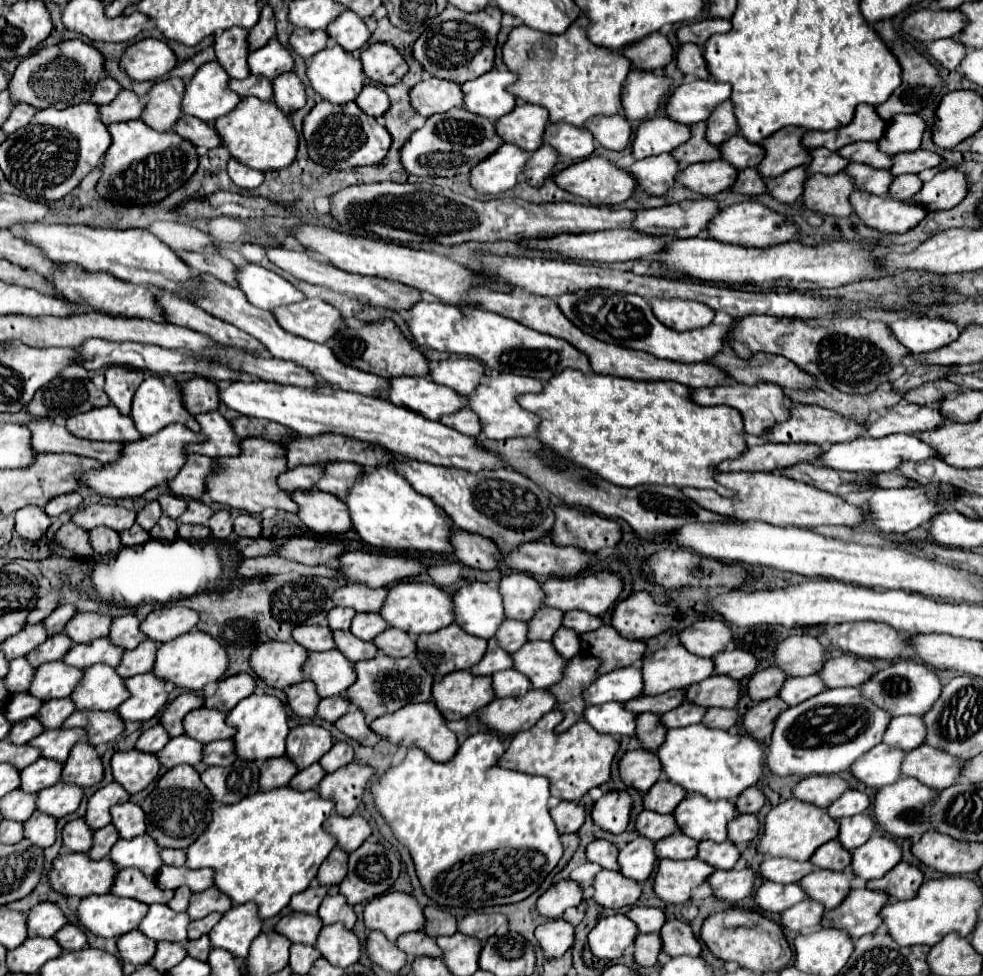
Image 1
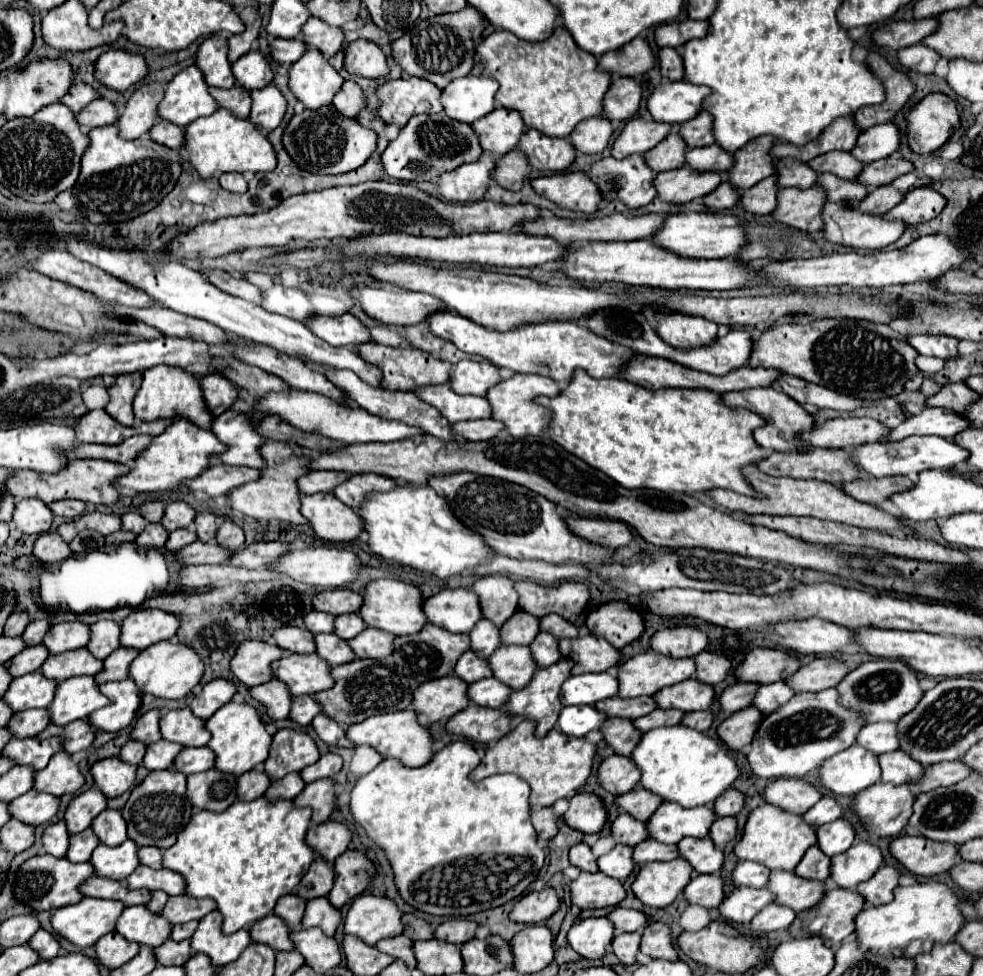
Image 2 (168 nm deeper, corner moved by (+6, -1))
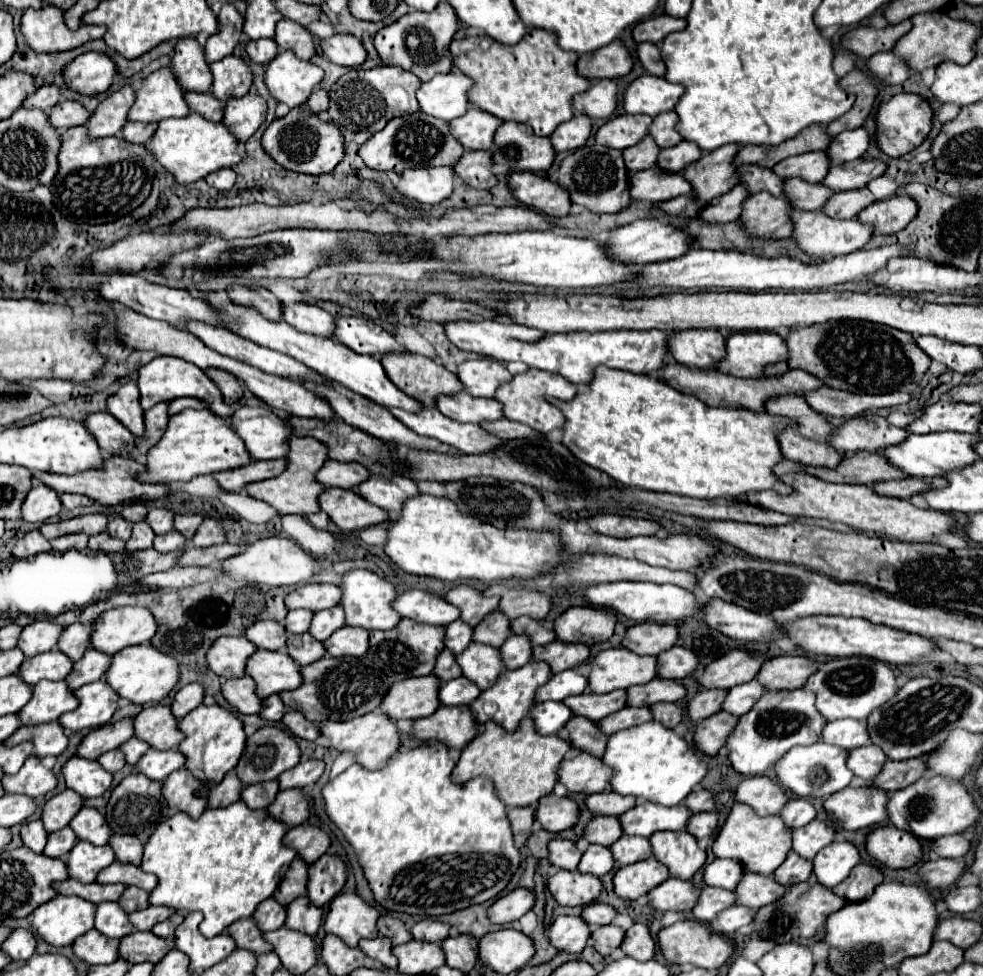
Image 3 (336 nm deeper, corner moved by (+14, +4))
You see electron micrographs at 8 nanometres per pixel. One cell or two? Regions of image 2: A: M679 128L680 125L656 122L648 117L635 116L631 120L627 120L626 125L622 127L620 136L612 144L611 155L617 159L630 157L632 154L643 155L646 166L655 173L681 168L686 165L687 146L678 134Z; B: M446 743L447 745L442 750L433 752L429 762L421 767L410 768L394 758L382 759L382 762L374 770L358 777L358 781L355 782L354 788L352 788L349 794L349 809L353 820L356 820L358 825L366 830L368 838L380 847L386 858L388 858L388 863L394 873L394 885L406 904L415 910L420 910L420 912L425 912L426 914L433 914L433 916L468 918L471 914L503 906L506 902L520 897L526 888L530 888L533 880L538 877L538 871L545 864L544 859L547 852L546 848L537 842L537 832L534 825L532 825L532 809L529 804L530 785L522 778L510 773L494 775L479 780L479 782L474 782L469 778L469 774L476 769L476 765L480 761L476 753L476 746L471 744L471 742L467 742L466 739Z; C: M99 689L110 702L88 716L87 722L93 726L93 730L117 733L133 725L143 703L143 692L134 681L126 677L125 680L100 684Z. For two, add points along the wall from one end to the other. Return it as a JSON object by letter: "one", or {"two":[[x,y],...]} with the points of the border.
{"A":{"two":[[671,124],[669,132],[651,149],[642,154]]},"B":"one","C":"one"}

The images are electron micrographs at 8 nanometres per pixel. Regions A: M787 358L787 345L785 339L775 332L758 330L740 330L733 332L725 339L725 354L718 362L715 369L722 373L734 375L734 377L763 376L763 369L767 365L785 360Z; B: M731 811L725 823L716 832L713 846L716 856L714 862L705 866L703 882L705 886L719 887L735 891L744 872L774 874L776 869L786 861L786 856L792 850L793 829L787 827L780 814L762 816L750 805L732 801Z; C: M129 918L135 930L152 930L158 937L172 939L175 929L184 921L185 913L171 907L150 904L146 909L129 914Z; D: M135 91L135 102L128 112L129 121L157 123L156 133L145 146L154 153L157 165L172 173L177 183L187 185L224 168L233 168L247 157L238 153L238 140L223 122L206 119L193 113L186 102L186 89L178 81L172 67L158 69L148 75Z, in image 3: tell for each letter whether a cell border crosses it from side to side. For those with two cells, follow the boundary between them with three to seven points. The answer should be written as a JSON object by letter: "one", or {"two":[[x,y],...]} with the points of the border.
{"A":"one","B":{"two":[[716,858],[735,858],[745,871]]},"C":{"two":[[183,913],[176,912],[157,922],[150,929]]},"D":{"two":[[190,113],[185,116],[168,117],[162,119],[157,124]]}}

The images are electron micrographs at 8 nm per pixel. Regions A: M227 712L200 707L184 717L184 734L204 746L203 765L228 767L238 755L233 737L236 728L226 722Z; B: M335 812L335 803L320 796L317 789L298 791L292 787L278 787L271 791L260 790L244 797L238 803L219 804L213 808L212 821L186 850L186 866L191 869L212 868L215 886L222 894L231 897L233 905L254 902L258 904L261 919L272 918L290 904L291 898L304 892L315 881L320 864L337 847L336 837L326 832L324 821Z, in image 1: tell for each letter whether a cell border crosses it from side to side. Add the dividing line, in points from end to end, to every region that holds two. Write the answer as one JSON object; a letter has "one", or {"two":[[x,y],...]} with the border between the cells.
{"A":{"two":[[232,739],[219,738],[203,745]]},"B":"one"}

